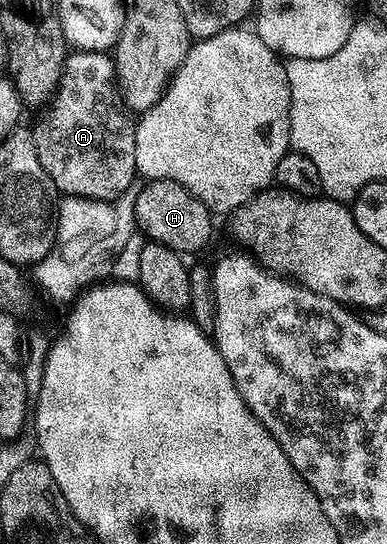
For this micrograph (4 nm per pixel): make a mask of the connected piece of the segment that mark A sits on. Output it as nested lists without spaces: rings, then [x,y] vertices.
[[[74,50],[67,55],[66,67],[62,70],[62,77],[58,83],[58,91],[54,93],[54,99],[48,106],[50,113],[46,116],[46,121],[43,122],[42,128],[35,127],[33,129],[34,141],[36,142],[36,154],[40,154],[40,164],[44,166],[44,170],[48,170],[48,174],[52,178],[55,189],[63,197],[67,196],[82,196],[84,199],[117,201],[119,197],[129,190],[130,186],[135,183],[138,176],[138,167],[136,166],[136,127],[135,121],[128,115],[127,109],[120,103],[118,95],[118,86],[114,78],[114,65],[111,57],[106,52],[83,52]]]

